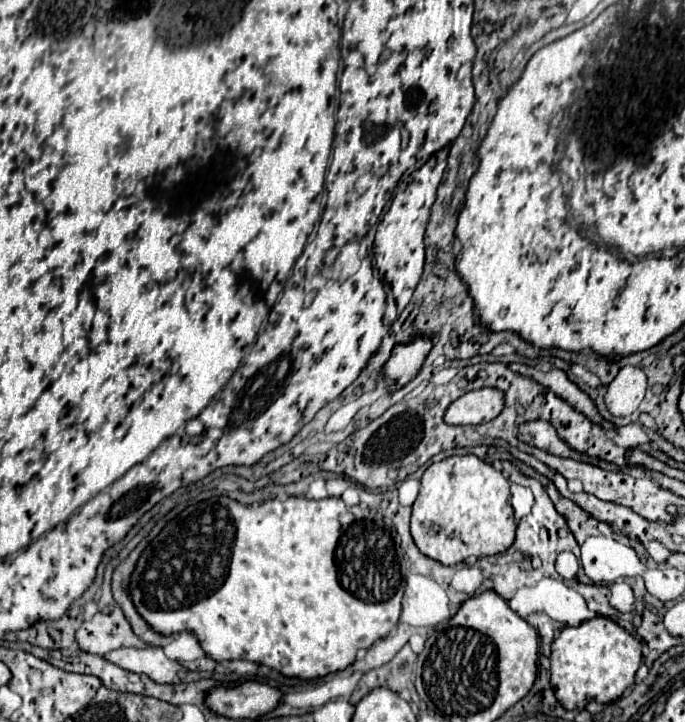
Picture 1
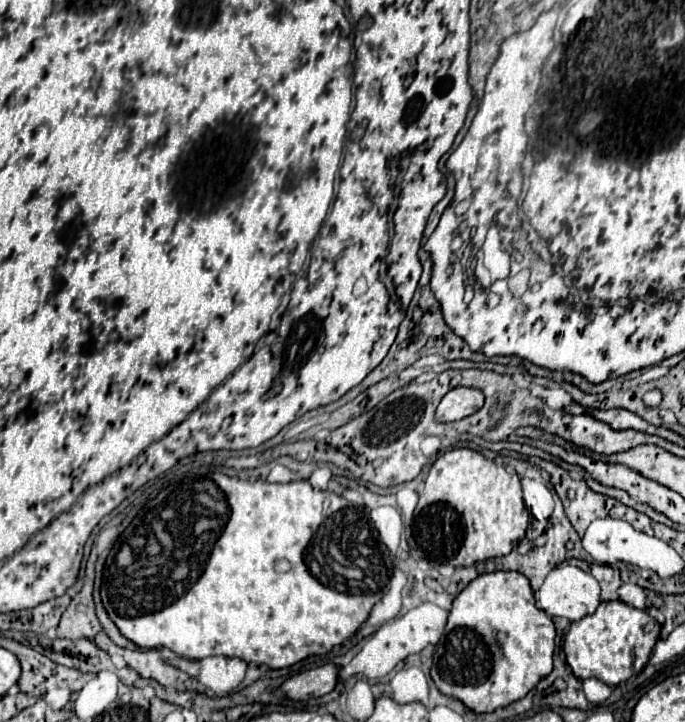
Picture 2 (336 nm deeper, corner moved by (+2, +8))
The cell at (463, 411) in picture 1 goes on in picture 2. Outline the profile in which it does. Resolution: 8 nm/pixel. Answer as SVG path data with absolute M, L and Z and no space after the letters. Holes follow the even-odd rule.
M454 387L448 391L438 409L436 409L436 421L458 421L468 415L474 415L484 405L484 393L474 387Z

